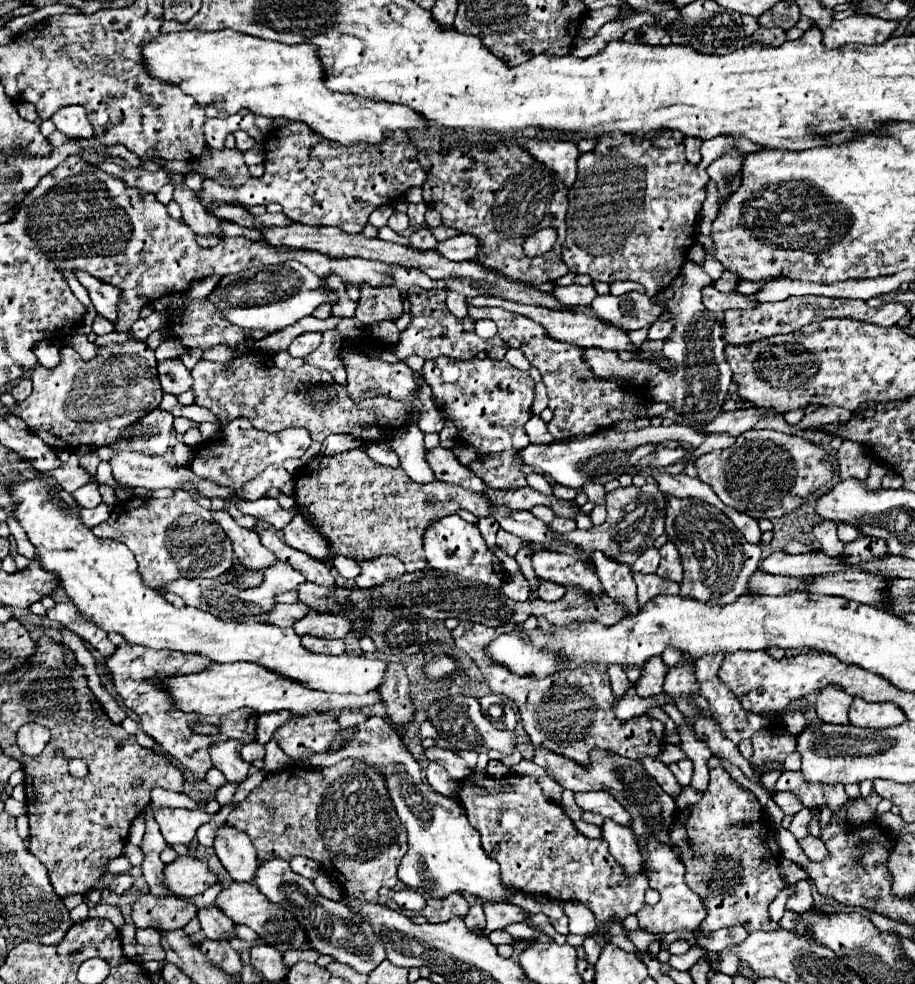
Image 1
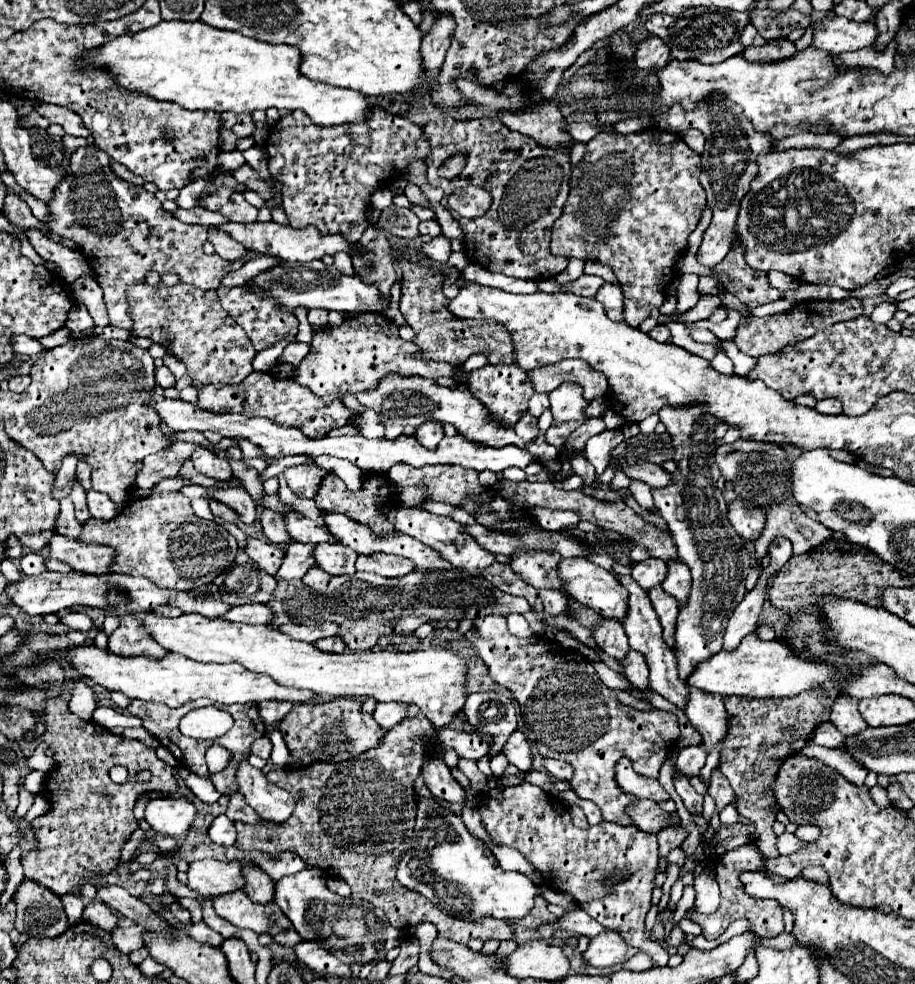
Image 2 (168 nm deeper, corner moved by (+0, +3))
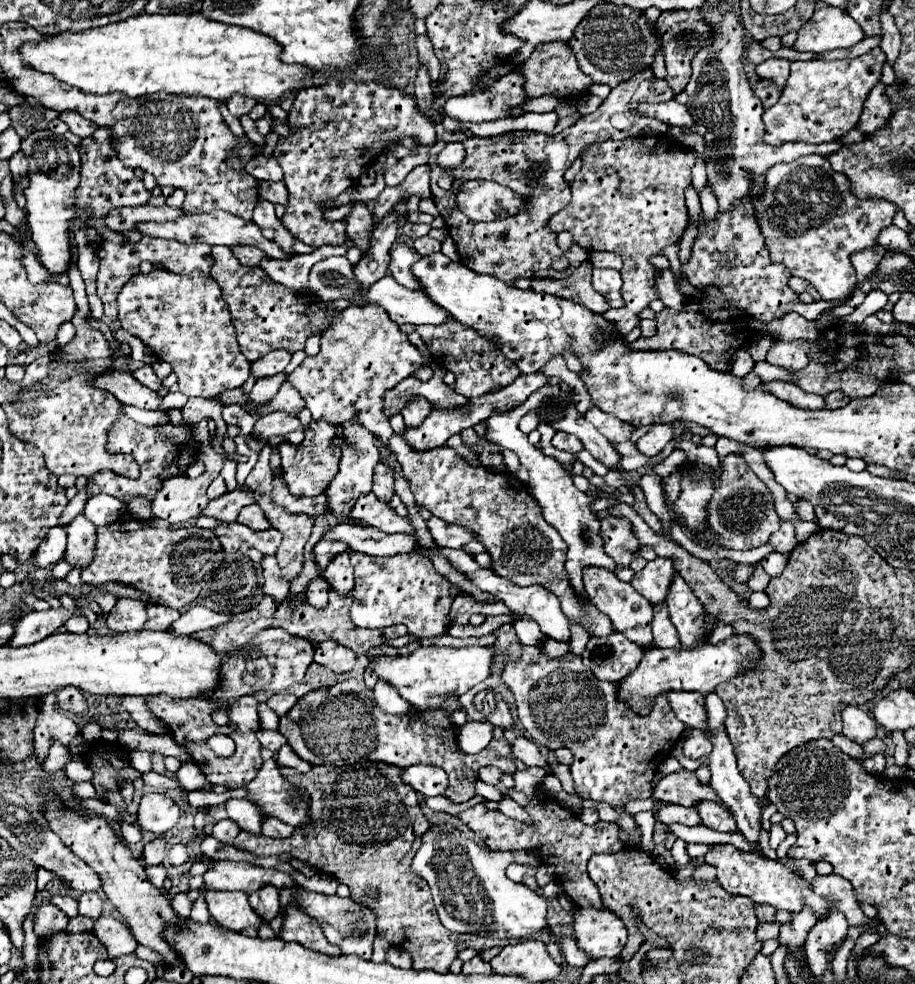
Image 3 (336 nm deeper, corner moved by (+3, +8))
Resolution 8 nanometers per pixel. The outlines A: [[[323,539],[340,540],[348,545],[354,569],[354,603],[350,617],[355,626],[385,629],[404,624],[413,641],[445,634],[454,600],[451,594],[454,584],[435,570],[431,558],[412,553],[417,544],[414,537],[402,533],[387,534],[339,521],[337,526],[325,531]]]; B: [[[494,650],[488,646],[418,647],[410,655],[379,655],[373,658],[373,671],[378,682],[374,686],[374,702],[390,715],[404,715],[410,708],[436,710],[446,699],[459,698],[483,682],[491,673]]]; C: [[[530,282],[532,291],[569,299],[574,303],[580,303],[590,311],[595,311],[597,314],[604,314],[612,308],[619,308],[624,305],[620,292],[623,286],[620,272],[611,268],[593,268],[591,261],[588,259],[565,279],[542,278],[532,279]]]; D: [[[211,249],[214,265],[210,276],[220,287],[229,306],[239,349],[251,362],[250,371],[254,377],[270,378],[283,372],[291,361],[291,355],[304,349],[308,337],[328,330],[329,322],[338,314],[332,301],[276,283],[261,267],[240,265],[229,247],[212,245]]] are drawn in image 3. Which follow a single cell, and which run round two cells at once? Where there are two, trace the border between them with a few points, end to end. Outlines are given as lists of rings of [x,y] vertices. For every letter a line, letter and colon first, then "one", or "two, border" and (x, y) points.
A: two, border (349, 551), (359, 550), (376, 555), (411, 552)
B: two, border (379, 680), (383, 679), (412, 706)
C: two, border (594, 268), (591, 272), (591, 285), (611, 308)
D: two, border (292, 353), (284, 348), (276, 348), (251, 362)

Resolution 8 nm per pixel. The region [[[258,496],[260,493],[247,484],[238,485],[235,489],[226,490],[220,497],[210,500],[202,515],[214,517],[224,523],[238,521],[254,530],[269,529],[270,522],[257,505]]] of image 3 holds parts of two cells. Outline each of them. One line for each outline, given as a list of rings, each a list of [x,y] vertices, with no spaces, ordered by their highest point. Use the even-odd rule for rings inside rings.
[[[247,484],[238,485],[233,490],[226,490],[220,497],[210,500],[203,511],[203,516],[214,517],[224,523],[234,523],[241,508],[253,504],[260,493]]]
[[[257,502],[241,508],[238,517],[236,517],[236,521],[246,525],[250,529],[259,531],[269,529],[270,527],[270,522],[263,514],[261,507],[257,505]]]

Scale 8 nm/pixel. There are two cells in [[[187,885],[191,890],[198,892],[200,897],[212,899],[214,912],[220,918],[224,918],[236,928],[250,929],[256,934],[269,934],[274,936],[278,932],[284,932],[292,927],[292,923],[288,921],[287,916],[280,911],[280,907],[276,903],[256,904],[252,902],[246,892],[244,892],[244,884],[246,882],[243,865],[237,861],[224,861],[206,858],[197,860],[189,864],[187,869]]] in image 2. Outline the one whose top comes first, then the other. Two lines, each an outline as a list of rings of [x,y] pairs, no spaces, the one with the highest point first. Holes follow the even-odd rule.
[[[207,857],[192,862],[187,870],[187,885],[208,899],[243,890],[246,882],[243,865],[237,861],[220,862]]]
[[[244,890],[215,896],[212,904],[217,916],[236,928],[250,929],[256,934],[269,934],[273,937],[292,927],[292,923],[276,903],[256,904],[248,898]]]

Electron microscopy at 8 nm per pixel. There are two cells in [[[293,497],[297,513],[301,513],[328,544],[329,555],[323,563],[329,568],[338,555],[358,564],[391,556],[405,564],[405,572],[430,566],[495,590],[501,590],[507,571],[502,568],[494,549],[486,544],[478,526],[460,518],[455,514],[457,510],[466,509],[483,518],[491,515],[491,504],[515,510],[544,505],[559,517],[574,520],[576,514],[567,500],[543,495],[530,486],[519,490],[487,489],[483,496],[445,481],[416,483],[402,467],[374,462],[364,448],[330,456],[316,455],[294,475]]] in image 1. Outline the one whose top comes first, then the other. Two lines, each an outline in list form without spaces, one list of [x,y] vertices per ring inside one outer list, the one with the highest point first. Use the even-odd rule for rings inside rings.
[[[364,448],[330,456],[316,455],[294,475],[293,497],[297,513],[301,513],[328,544],[329,555],[323,563],[329,568],[333,567],[334,559],[342,555],[358,564],[391,556],[405,564],[405,572],[427,569],[429,565],[423,546],[428,527],[459,509],[466,509],[479,518],[491,515],[491,504],[515,510],[544,505],[556,516],[573,520],[576,514],[567,500],[543,495],[530,486],[519,490],[487,489],[483,496],[445,481],[416,483],[402,467],[374,462]]]
[[[457,514],[447,515],[432,523],[424,535],[425,559],[431,569],[437,569],[457,576],[480,582],[491,589],[501,590],[507,571],[502,568],[500,559],[496,557],[494,549],[486,544],[478,526],[467,523]]]

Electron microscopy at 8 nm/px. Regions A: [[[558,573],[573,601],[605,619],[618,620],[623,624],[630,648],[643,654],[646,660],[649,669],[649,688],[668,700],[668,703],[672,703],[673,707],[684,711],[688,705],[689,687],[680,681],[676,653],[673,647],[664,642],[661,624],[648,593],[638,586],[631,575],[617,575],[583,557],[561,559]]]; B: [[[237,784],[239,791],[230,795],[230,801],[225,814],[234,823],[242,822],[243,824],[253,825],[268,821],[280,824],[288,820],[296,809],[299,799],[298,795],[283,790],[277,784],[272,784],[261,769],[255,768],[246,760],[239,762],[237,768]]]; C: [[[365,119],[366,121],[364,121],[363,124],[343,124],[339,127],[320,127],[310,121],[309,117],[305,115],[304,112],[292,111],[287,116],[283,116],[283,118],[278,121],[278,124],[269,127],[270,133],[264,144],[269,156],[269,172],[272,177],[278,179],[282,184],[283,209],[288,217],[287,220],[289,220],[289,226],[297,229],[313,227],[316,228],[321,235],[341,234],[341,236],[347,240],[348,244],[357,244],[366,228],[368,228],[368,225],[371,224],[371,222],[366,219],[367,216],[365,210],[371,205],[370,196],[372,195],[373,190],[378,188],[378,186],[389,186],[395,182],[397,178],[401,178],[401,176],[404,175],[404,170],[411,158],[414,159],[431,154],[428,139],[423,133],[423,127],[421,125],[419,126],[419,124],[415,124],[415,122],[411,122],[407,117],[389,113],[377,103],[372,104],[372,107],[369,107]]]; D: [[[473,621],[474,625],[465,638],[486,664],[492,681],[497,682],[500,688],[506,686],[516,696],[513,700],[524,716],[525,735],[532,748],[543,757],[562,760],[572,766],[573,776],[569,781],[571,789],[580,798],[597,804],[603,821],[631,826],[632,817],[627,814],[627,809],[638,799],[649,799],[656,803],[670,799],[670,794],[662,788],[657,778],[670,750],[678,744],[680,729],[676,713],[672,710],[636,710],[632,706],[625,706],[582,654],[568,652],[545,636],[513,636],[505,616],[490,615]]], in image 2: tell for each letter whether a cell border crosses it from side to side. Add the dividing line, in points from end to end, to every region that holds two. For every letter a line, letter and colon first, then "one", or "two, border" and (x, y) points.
A: two, border (618, 575), (619, 582), (628, 593), (627, 612), (621, 623)
B: two, border (239, 791), (244, 801), (264, 821)
C: one
D: two, border (656, 779), (637, 773), (625, 757), (615, 764), (615, 781), (624, 791), (639, 798)

